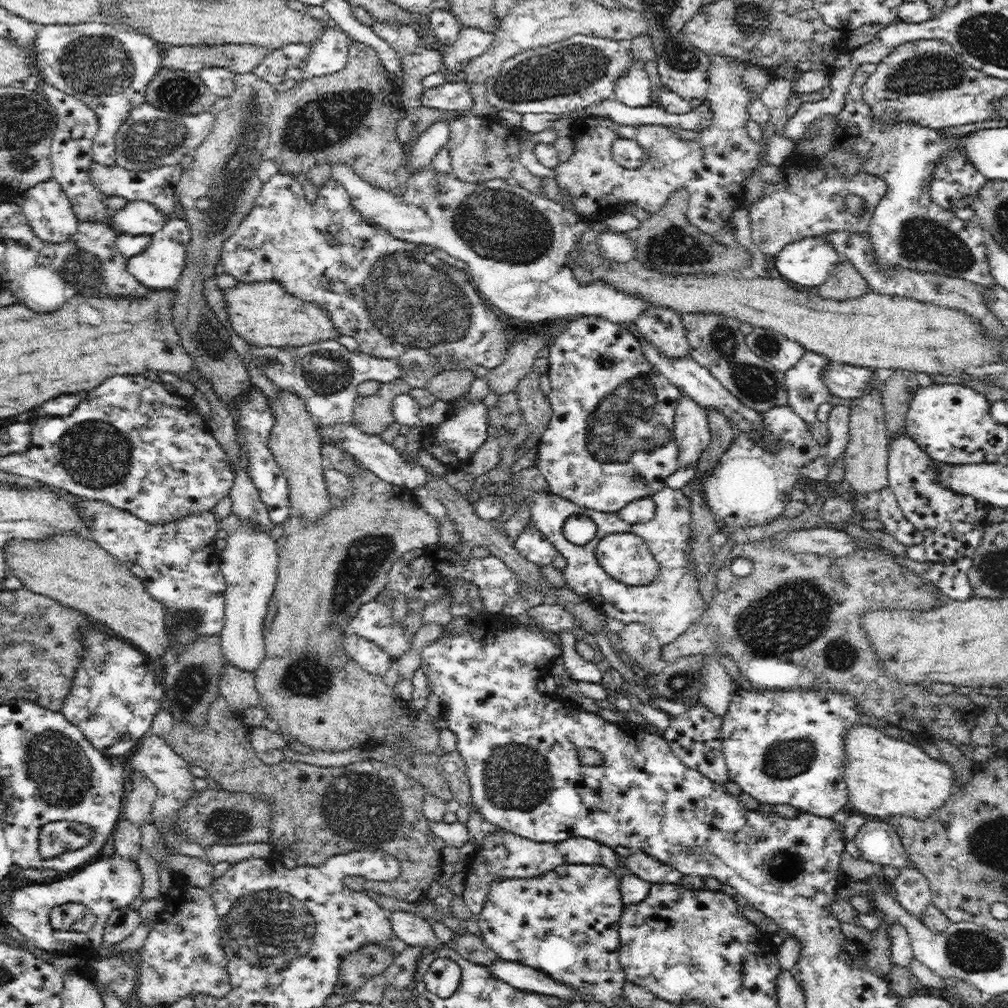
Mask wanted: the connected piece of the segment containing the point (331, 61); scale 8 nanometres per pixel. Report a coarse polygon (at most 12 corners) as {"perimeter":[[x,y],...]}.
{"perimeter":[[326,26],[303,67],[288,67],[282,90],[345,67],[354,39]]}

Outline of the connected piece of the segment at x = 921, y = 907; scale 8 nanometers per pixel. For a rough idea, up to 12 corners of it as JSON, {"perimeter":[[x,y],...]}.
{"perimeter":[[913,866],[891,883],[897,902],[921,920],[933,904],[927,878]]}

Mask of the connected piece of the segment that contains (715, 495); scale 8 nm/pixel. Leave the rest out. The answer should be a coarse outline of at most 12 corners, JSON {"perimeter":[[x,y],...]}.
{"perimeter":[[794,409],[762,413],[766,449],[735,424],[730,449],[697,478],[725,531],[782,517],[799,470],[822,451]]}

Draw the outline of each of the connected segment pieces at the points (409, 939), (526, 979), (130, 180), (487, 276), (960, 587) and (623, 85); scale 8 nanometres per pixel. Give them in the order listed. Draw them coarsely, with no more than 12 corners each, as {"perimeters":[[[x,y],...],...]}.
{"perimeters":[[[412,912],[389,918],[394,936],[409,946],[437,946],[429,922]],[[522,963],[488,969],[520,990],[574,999],[576,989]],[[92,161],[91,183],[105,196],[174,209],[180,163],[145,171]],[[430,166],[396,196],[331,167],[366,222],[464,261],[506,320],[652,305],[574,278],[588,221]],[[906,434],[887,471],[902,512],[923,534],[926,579],[950,600],[967,574],[990,504],[940,483]],[[636,59],[615,84],[616,100],[649,106],[650,79]]]}

